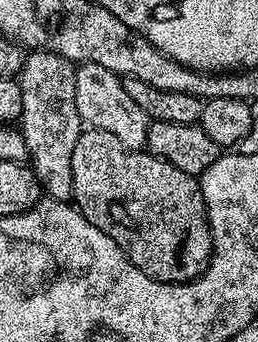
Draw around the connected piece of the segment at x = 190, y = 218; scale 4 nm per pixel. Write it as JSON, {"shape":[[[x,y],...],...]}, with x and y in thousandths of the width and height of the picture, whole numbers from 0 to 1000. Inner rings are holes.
{"shape":[[[329,377],[298,409],[291,442],[279,450],[275,541],[283,544],[275,582],[298,614],[310,617],[322,635],[337,635],[337,646],[353,646],[353,658],[368,658],[368,670],[415,681],[415,693],[430,693],[430,705],[446,705],[446,716],[473,734],[488,757],[508,760],[535,792],[578,804],[616,827],[744,827],[767,804],[795,795],[795,781],[810,772],[810,754],[826,746],[826,696],[810,667],[810,637],[795,620],[779,538],[752,515],[709,506],[709,494],[678,494],[678,482],[632,471],[612,453],[581,453],[574,439],[496,442],[461,412],[461,401],[446,401],[446,389]]]}

